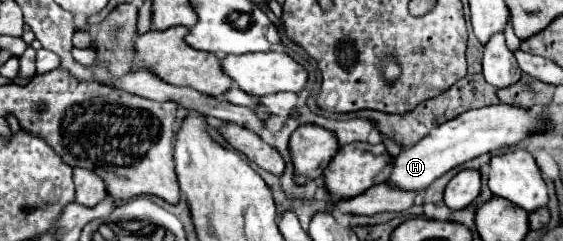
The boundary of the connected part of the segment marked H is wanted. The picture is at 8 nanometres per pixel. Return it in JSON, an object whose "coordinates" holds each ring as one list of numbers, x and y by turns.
{"coordinates":[[490,105,490,107,466,111,464,115,458,115,456,119,434,127,416,145,404,147,394,157,394,161,392,161,394,169,392,169,390,177,386,179,386,183,390,187,402,189,402,191,422,191,432,181,442,177,446,171,462,165,478,155,484,155,488,151,514,145,514,143,530,137,542,125,544,125,544,121,538,115,534,115,528,109,512,107,512,105]]}

